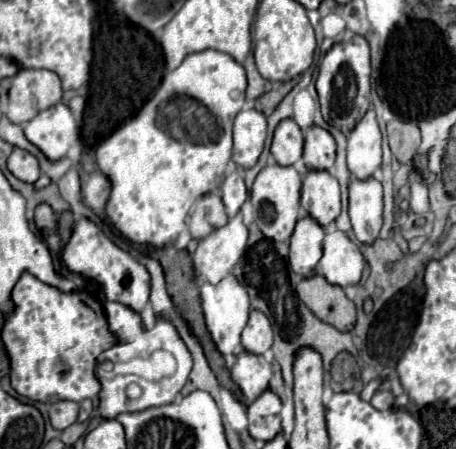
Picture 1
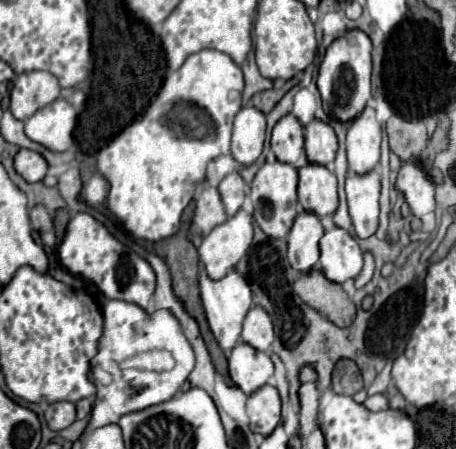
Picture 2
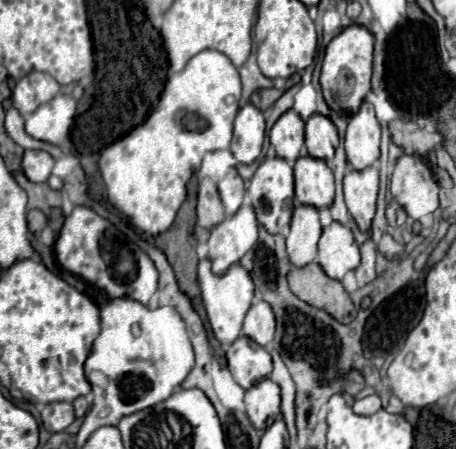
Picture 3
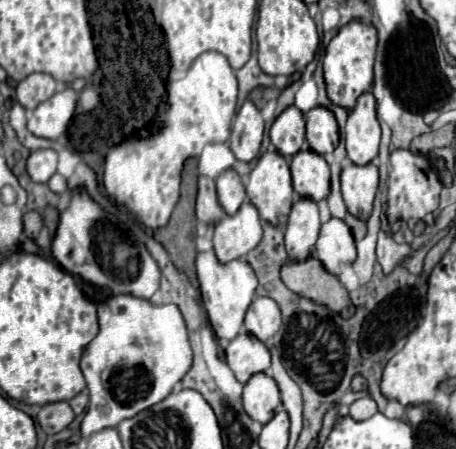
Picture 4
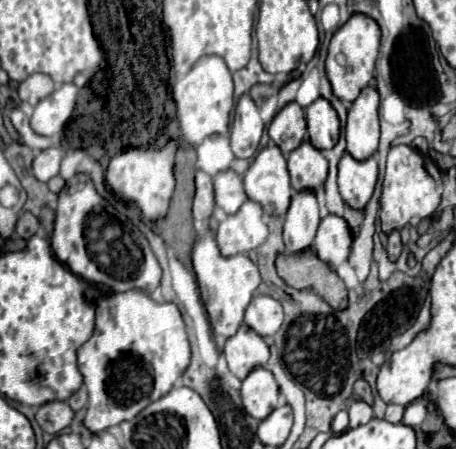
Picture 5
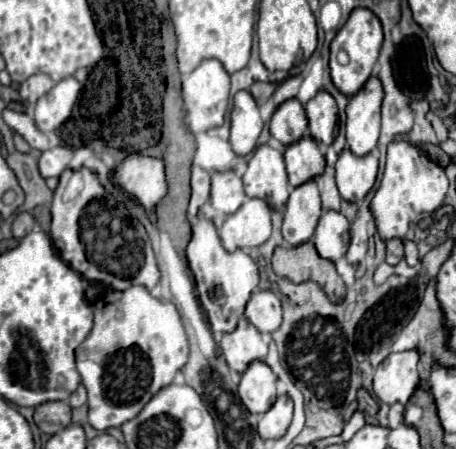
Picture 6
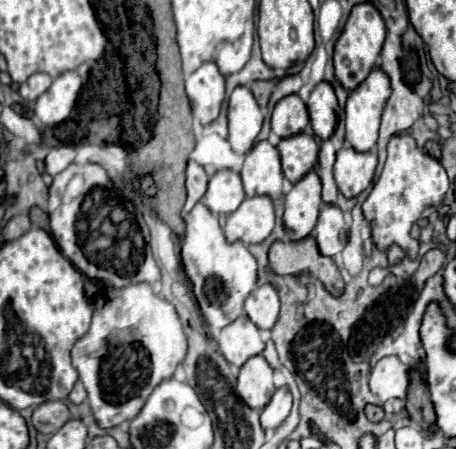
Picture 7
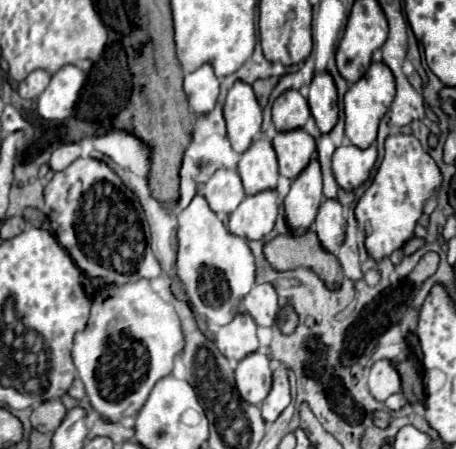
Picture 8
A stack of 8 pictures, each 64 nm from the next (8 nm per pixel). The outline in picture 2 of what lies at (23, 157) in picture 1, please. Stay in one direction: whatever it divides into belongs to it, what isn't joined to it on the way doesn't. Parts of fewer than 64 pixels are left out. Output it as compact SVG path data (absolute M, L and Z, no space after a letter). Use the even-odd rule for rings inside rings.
M22 148L16 154L16 172L20 172L20 176L28 182L40 182L48 172L48 162L42 154Z

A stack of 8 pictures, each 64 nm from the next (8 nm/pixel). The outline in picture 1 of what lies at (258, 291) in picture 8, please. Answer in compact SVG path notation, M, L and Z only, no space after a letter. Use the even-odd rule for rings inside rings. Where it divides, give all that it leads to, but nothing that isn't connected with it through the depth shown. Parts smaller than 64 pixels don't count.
M252 310L248 324L242 332L242 346L248 352L264 354L272 346L272 326L270 320L260 310Z

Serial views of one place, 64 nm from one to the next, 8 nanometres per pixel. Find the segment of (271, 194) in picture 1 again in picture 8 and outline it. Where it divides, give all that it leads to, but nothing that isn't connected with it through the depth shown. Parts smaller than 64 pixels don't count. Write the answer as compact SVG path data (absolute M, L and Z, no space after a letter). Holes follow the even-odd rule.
M254 140L238 162L238 174L242 178L246 194L256 194L278 186L276 152L270 140Z

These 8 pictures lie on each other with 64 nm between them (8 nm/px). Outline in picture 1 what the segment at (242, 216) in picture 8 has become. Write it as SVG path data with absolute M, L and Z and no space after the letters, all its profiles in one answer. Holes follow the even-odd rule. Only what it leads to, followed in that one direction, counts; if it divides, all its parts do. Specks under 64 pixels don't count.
M236 214L226 226L216 228L200 240L196 252L192 254L196 278L200 282L218 284L232 272L234 264L244 254L246 242L248 228L242 222L242 214Z

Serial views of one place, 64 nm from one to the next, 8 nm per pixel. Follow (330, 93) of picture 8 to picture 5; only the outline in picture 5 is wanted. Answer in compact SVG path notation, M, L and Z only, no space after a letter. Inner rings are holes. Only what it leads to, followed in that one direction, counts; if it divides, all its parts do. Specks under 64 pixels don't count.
M318 98L306 108L308 136L310 142L320 150L330 150L336 144L336 136L340 134L338 114L326 98Z

